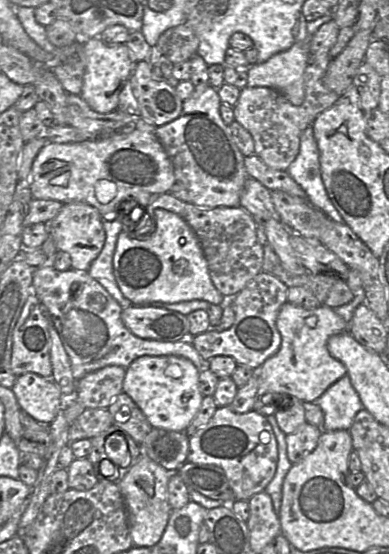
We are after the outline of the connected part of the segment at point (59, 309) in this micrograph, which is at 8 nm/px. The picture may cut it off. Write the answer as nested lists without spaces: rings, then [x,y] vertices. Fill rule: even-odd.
[[[44,266],[35,268],[32,292],[41,302],[48,319],[54,323],[76,381],[109,365],[127,368],[135,359],[145,355],[180,356],[189,359],[199,370],[206,368],[206,360],[199,355],[189,339],[165,342],[134,335],[122,321],[123,307],[87,271],[59,271]]]

